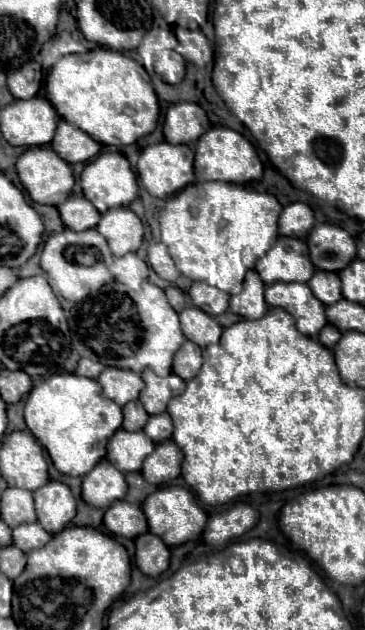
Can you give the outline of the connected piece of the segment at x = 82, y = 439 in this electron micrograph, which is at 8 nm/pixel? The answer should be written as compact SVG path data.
M52 374L28 394L24 418L30 432L48 450L58 472L84 476L106 456L110 436L122 426L122 408L104 398L100 384L92 378L78 374Z

